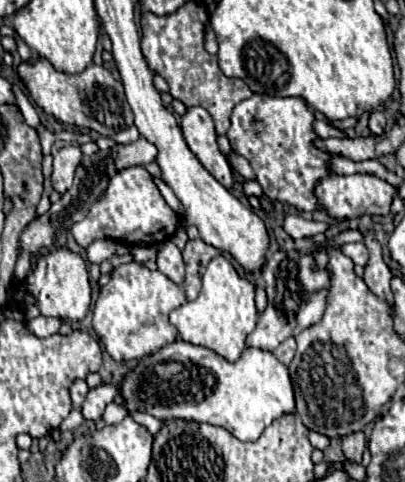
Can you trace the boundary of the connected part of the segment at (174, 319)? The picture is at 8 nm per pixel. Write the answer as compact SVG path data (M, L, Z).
M215 256L205 274L203 288L193 302L185 302L169 314L171 324L179 330L185 342L205 346L215 354L223 356L227 362L237 362L245 350L245 338L255 328L259 314L255 308L255 286L237 274L233 264L225 256Z

